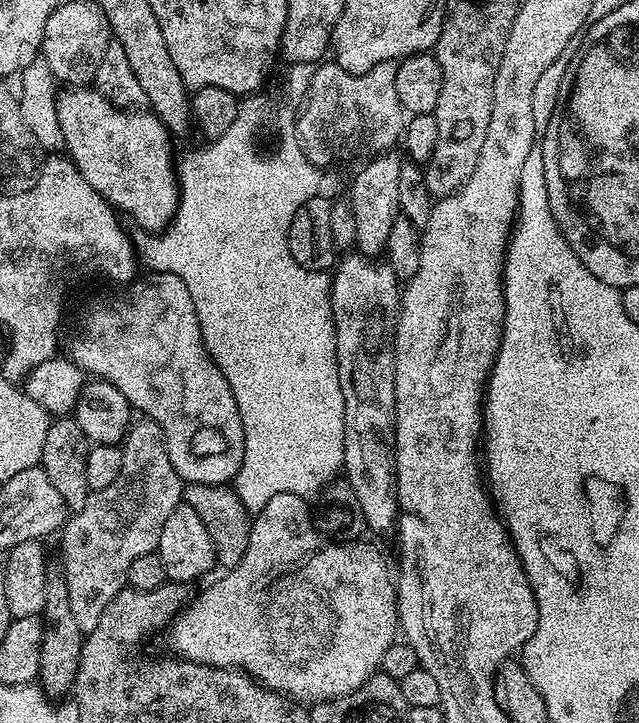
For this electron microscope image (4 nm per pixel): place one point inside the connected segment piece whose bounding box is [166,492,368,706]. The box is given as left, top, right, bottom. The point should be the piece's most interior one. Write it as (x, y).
(279, 617)

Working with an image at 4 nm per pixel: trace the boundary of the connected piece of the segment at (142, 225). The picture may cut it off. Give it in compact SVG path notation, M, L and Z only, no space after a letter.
M72 86L69 87L67 90L61 91L59 95L57 95L56 98L56 106L58 108L58 124L62 126L62 144L63 147L68 147L66 149L66 155L69 160L72 161L73 164L75 164L76 168L80 171L82 174L82 178L86 178L86 182L90 182L90 186L94 186L94 190L98 190L98 194L100 197L102 197L103 200L108 201L109 204L112 205L114 209L116 209L119 213L125 212L126 215L129 216L130 219L133 220L134 223L137 225L135 226L137 229L143 230L149 234L159 234L164 231L165 228L168 226L168 221L171 220L172 215L175 214L176 208L180 204L180 181L178 179L178 168L177 165L174 163L174 156L172 160L172 143L174 143L173 137L170 135L167 128L164 127L164 124L156 115L154 115L151 111L148 110L125 110L123 108L116 108L109 100L107 100L104 95L102 95L101 92L97 92L95 87L92 86Z

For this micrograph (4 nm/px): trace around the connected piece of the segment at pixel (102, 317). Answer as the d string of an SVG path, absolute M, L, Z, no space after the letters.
M149 271L130 284L125 284L113 300L96 304L84 316L80 333L72 340L70 358L85 374L118 386L126 394L126 402L137 413L156 423L166 442L166 454L180 475L190 484L228 484L235 481L242 466L244 431L238 402L230 390L230 382L218 370L202 342L194 298L186 290L186 282L169 272Z

